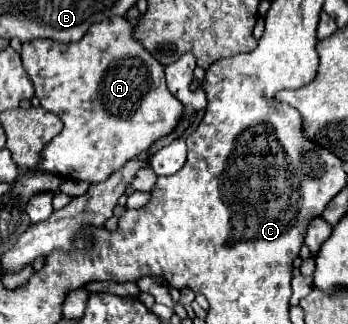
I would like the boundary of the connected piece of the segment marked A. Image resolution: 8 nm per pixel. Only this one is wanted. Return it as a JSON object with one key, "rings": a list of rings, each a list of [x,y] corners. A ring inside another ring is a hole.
{"rings":[[[108,18],[92,24],[80,42],[62,44],[56,40],[32,40],[22,44],[22,62],[34,82],[36,98],[40,106],[64,122],[64,130],[50,140],[42,150],[38,172],[60,174],[62,178],[82,182],[104,182],[108,174],[120,170],[124,162],[146,152],[156,140],[168,136],[180,120],[184,106],[176,100],[164,80],[164,66],[144,50],[144,46],[132,38],[132,26],[124,18]]]}

